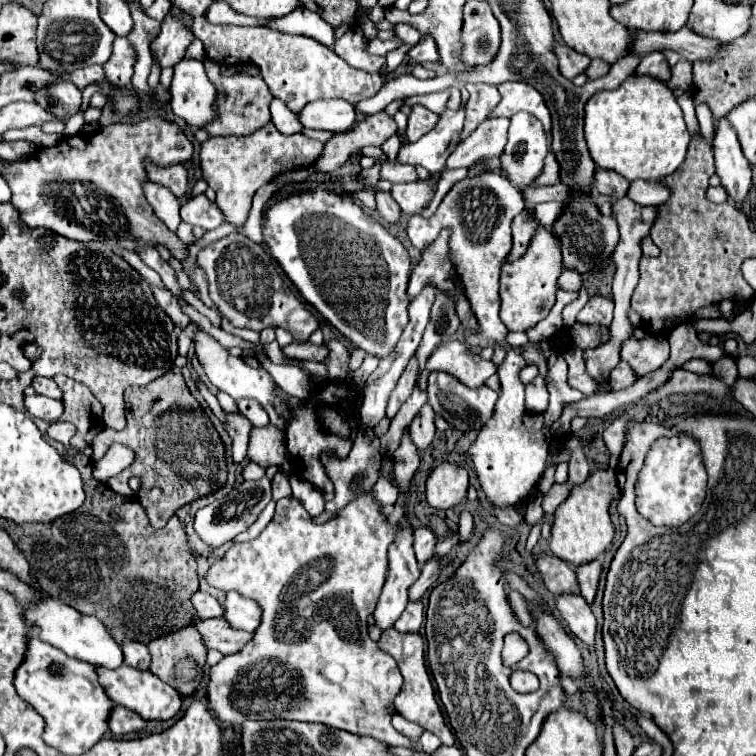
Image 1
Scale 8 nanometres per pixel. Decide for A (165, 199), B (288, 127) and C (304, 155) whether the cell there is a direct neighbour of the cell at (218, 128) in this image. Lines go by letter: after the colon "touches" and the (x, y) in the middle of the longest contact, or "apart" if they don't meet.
A: apart
B: touches (269, 109)
C: touches (242, 134)

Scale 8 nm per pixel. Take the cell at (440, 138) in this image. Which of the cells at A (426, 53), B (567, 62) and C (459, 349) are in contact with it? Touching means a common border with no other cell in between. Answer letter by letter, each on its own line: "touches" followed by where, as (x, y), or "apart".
A: apart
B: apart
C: apart

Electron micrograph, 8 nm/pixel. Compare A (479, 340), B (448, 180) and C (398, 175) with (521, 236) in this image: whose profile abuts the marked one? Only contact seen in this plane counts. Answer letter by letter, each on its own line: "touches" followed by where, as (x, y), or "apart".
A: touches (511, 236)
B: apart
C: apart

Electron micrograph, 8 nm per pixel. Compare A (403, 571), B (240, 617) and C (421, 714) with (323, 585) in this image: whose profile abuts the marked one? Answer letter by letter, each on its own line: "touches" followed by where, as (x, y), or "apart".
A: touches (387, 568)
B: touches (252, 599)
C: touches (396, 665)

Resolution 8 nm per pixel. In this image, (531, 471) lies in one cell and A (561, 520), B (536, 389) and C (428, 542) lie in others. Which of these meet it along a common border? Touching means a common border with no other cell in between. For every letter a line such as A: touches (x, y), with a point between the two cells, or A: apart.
A: apart
B: touches (524, 399)
C: apart

